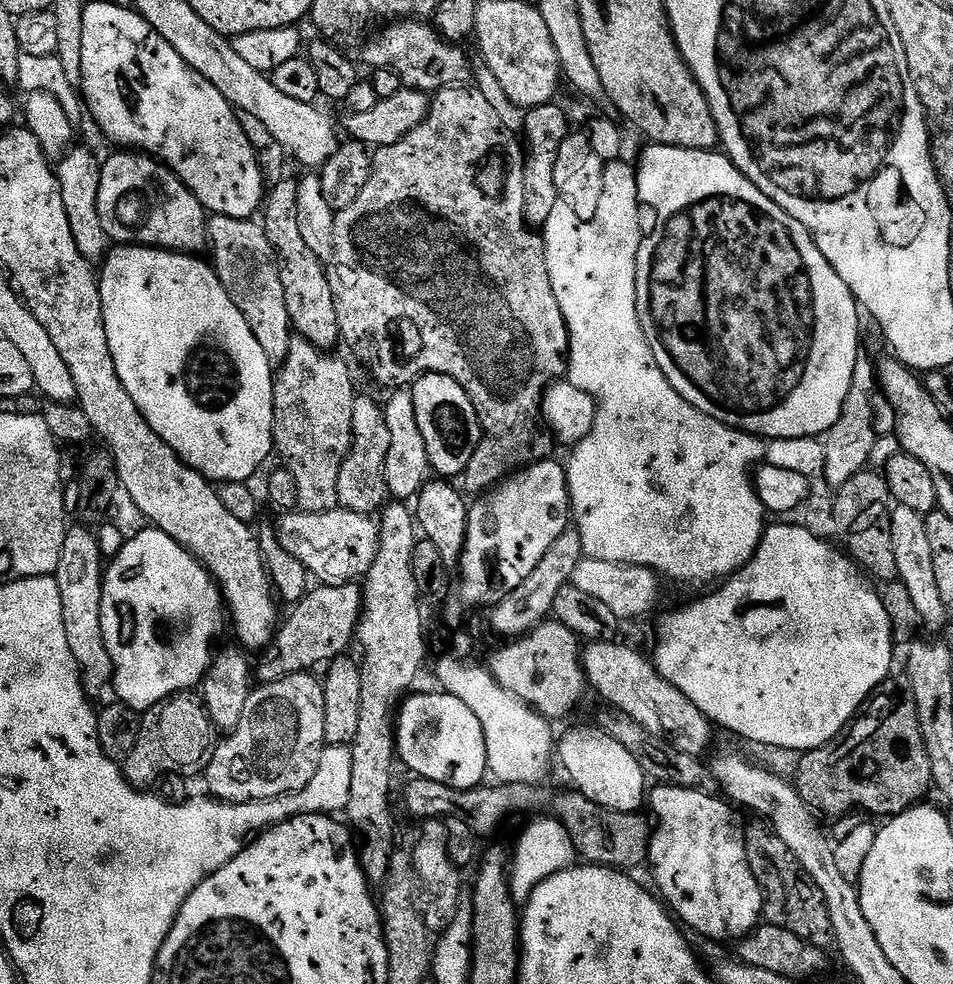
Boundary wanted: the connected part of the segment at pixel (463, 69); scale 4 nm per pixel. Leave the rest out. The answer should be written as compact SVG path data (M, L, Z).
M416 20L405 21L404 26L392 28L384 32L368 49L364 52L364 60L372 68L393 68L396 76L401 80L403 87L408 90L415 90L425 94L439 94L442 92L451 92L453 90L463 89L471 85L474 80L474 68L464 57L465 49L460 46L449 44L436 31L435 27L428 22L419 22Z

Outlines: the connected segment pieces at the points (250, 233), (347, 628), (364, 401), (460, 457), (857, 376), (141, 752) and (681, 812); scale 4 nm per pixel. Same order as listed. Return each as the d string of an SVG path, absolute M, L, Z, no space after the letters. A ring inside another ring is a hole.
M213 215L208 221L211 259L216 277L222 282L230 302L242 310L242 318L250 322L258 346L273 366L283 365L294 339L290 314L286 314L286 294L276 265L276 249L270 246L263 227L247 220L230 220ZM216 259L216 260L215 260Z
M320 586L315 590L309 591L306 597L291 609L288 621L283 621L279 627L274 645L271 650L263 657L260 668L258 664L258 676L265 684L273 684L275 680L281 680L283 676L292 676L295 672L311 673L312 668L327 666L338 657L345 655L349 651L348 647L353 647L354 641L358 636L360 626L360 616L362 613L362 592L356 586Z
M364 394L357 395L352 423L352 449L348 451L338 476L339 507L343 511L372 518L385 507L389 499L386 454L390 454L390 429L386 426L383 407Z
M421 376L415 384L411 385L410 391L414 402L414 415L418 418L418 431L422 433L422 442L426 442L429 469L440 478L463 477L466 466L470 466L470 458L474 458L480 441L484 438L480 419L466 390L462 390L462 386L449 376Z
M862 354L854 366L854 378L850 378L850 394L846 394L846 402L842 406L842 414L838 422L827 432L822 455L825 460L823 479L828 479L832 488L843 489L869 467L871 451L877 440L874 430L874 401L878 396L878 364L868 354Z
M181 694L172 697L171 700L159 705L155 710L149 711L143 717L138 734L138 742L130 754L130 758L123 765L122 771L128 783L137 790L148 790L151 784L159 782L163 776L168 778L184 778L180 776L196 776L207 773L208 764L216 753L218 732L212 720L208 717L208 710L204 707L204 701L196 694Z
M656 786L653 789L650 792L650 808L652 804L652 812L660 825L655 825L652 838L648 841L648 864L652 868L652 880L656 883L655 891L685 925L688 923L694 931L712 940L739 942L751 936L762 920L764 895L750 870L750 862L746 858L746 832L736 821L735 814L731 812L733 809L727 803L724 805L700 792L704 790L671 786Z

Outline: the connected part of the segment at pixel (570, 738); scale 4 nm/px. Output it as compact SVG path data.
M576 728L558 740L558 764L564 767L564 772L576 783L575 791L586 800L591 800L600 808L609 812L639 813L640 807L646 804L646 777L642 766L612 736L603 731L595 732L592 728Z

